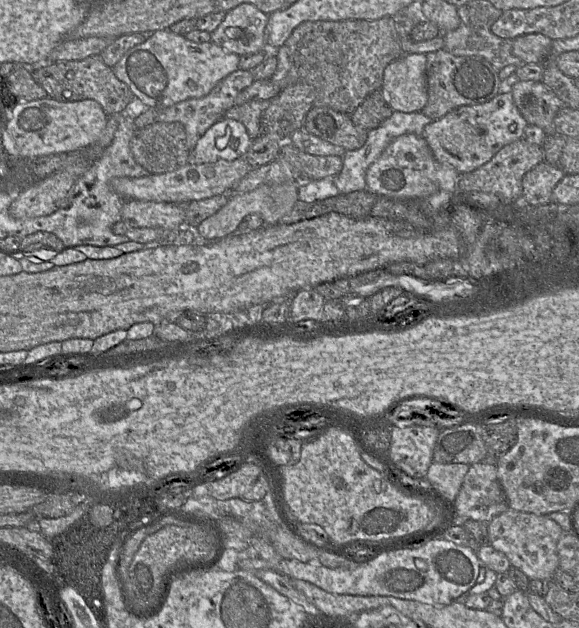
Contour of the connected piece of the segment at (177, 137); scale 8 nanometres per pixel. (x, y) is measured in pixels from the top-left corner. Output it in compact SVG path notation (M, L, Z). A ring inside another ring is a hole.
M159 122L136 129L130 150L135 161L149 174L173 171L190 161L186 132L181 123Z

